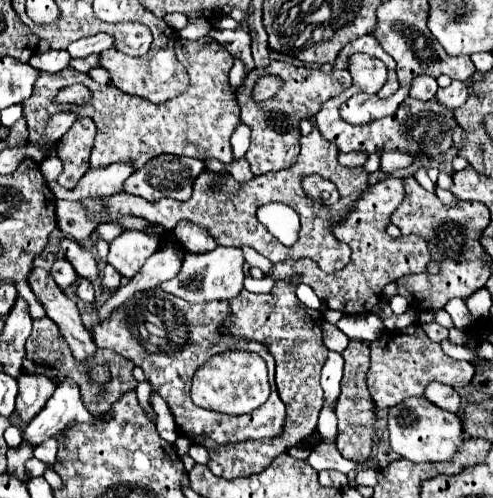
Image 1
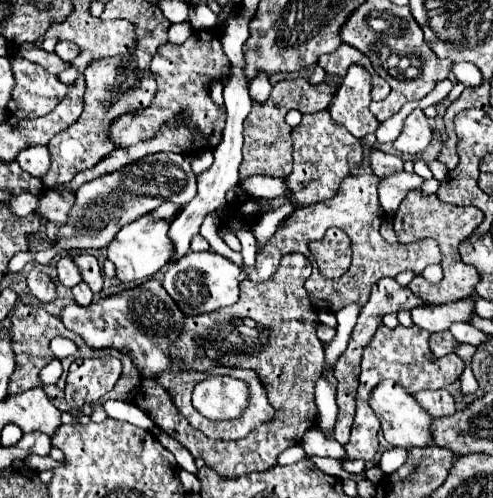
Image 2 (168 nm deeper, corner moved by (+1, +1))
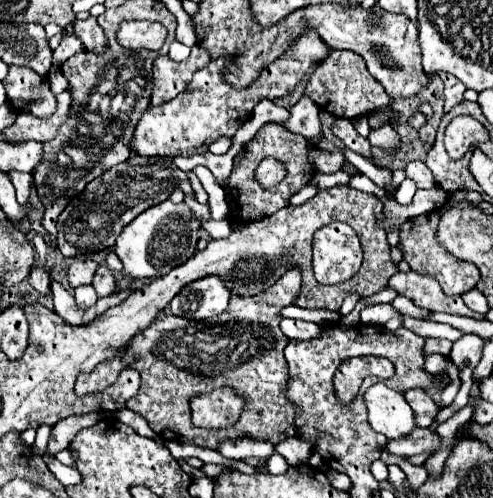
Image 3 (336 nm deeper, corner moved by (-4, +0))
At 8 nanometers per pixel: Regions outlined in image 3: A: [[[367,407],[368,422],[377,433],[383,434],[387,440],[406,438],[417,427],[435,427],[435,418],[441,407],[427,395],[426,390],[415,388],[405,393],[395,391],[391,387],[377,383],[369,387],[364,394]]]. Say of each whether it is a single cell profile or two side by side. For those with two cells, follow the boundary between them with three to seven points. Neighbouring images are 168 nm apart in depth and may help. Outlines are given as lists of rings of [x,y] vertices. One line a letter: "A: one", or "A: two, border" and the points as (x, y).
A: two, border (404, 393), (404, 399), (414, 412), (415, 421), (418, 425)

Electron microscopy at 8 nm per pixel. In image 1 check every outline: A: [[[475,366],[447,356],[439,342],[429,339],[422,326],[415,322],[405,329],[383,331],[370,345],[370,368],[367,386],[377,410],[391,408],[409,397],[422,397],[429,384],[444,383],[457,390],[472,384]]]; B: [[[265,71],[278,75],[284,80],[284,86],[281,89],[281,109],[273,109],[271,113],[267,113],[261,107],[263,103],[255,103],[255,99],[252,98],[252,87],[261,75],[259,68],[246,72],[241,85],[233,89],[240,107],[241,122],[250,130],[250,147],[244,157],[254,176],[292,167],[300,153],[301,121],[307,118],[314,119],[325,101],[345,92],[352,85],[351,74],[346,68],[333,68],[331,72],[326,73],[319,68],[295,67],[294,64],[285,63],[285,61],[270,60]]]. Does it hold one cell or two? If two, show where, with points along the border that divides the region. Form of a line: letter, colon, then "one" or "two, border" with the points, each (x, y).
A: one
B: one

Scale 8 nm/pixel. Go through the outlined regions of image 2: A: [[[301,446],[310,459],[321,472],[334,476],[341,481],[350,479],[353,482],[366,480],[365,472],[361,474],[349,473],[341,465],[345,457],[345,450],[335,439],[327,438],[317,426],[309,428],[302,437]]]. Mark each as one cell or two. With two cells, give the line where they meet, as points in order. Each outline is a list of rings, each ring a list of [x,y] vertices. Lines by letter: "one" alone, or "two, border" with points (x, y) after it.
A: two, border (307, 456), (333, 457), (340, 461)

